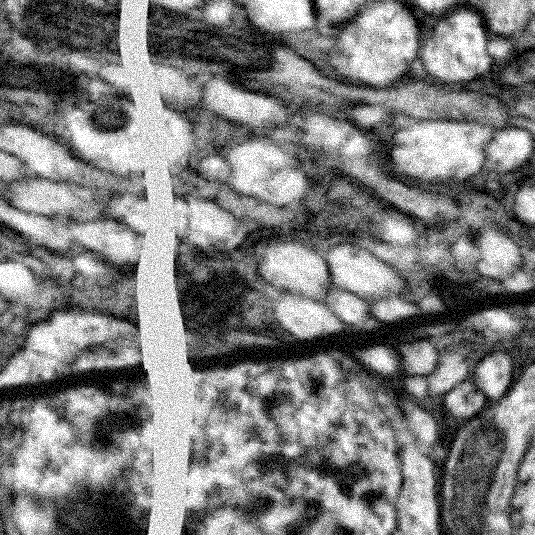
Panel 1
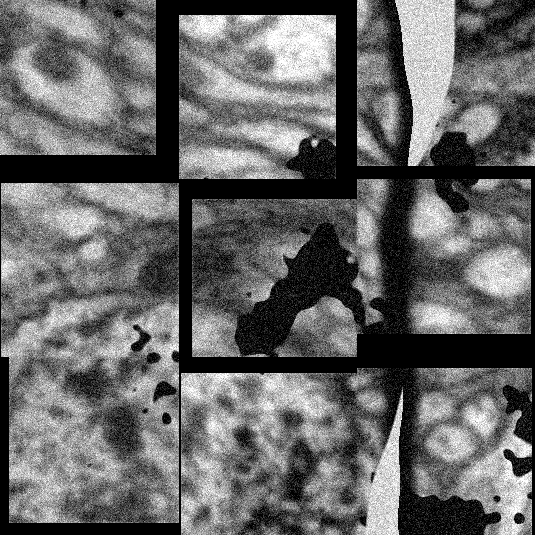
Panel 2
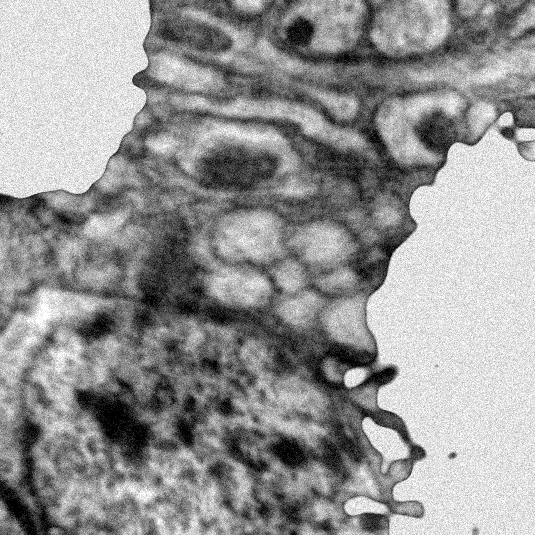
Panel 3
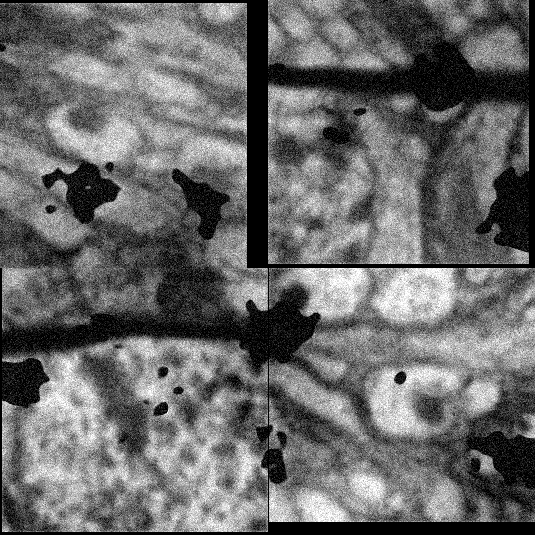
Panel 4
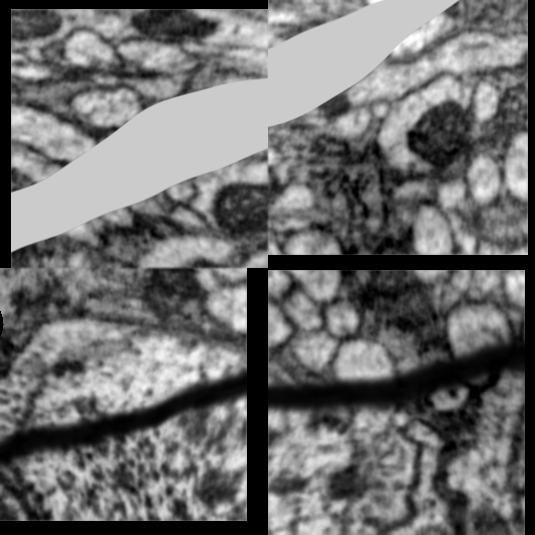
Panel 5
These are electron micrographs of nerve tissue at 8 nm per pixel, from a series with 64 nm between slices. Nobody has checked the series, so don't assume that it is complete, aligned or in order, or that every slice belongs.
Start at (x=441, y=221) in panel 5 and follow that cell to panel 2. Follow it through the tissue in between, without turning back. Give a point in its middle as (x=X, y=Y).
(x=430, y=219)

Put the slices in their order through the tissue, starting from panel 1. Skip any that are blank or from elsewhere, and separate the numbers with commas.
1, 2, 4, 3, 5

